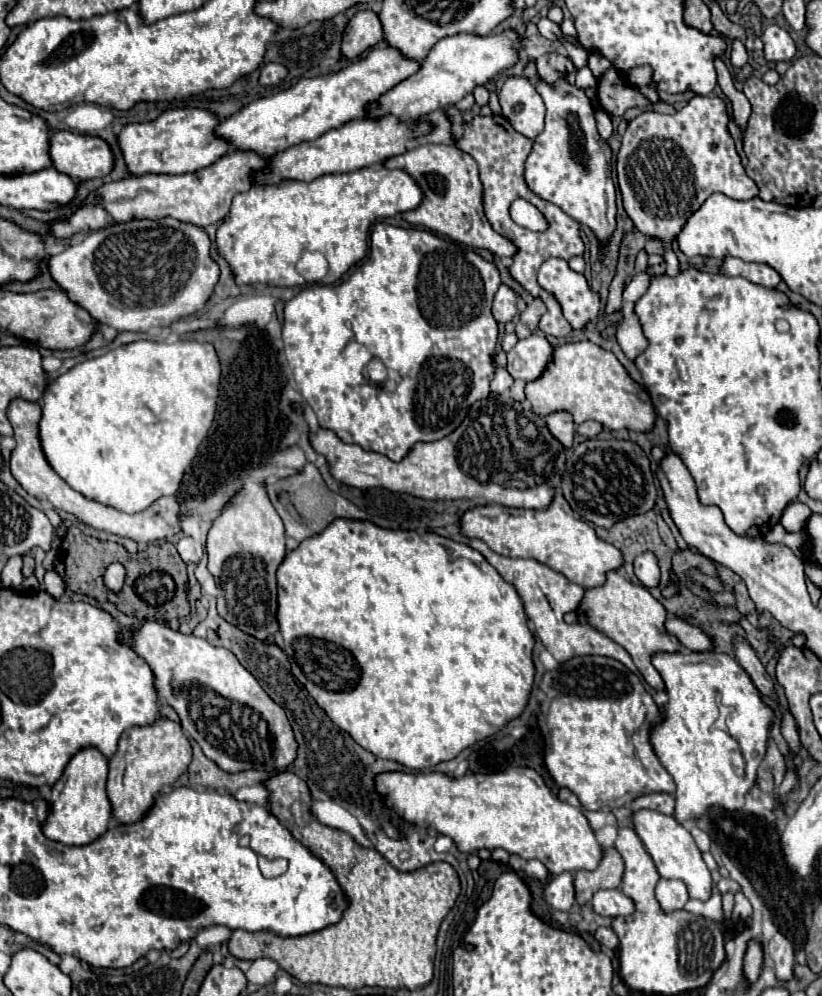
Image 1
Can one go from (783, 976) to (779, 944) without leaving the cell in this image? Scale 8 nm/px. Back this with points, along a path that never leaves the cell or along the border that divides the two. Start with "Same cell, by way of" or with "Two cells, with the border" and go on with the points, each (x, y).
Same cell, by way of (788, 958)

